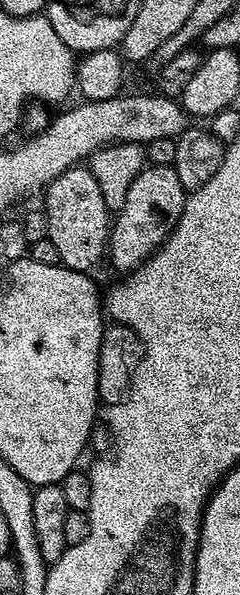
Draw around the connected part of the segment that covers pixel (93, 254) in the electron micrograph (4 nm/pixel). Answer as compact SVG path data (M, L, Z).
M84 165L72 167L48 186L42 198L48 226L47 239L58 248L60 263L75 271L91 272L91 267L98 266L100 258L105 258L110 238L110 210L94 173Z

